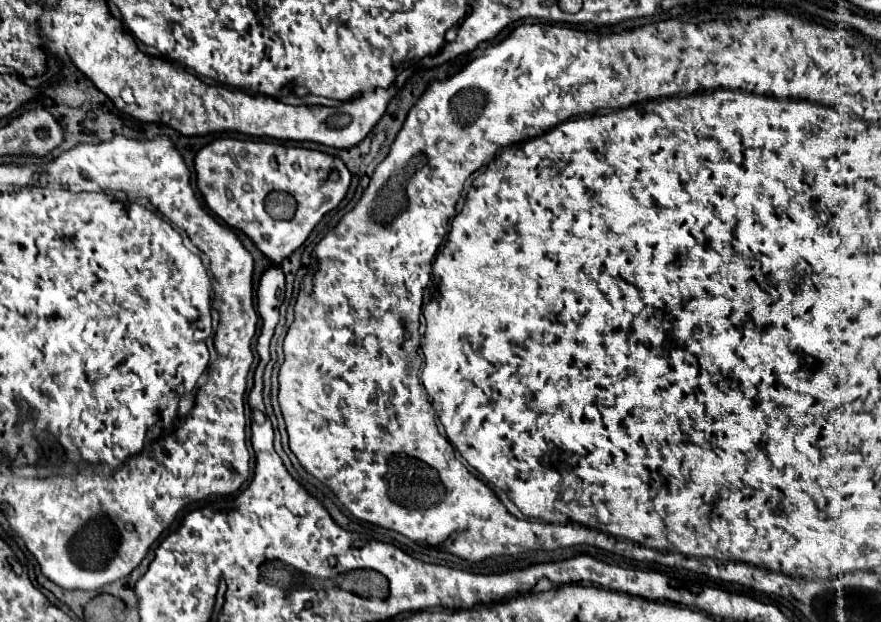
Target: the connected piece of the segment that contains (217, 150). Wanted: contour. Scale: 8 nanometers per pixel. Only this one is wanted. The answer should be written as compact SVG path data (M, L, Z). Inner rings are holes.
M220 137L211 145L203 147L195 157L195 171L197 171L197 187L201 189L203 199L209 205L209 209L213 213L217 213L229 227L241 229L269 257L269 261L273 261L273 265L279 265L279 261L289 257L295 249L299 249L305 243L305 239L311 235L313 227L323 219L325 213L329 213L343 201L343 197L347 195L349 185L351 185L351 173L339 157L331 157L327 153L311 151L311 149L303 149L303 147L287 147L287 145L275 142L229 137ZM275 189L287 191L297 199L299 209L293 219L275 221L265 211L265 197Z

